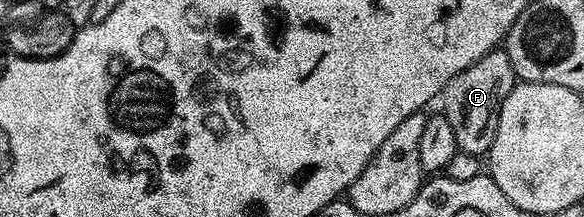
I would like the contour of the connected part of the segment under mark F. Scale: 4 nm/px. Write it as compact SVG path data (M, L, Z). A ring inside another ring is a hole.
M505 49L488 52L476 64L464 68L442 90L440 95L441 113L445 114L448 124L452 124L452 133L456 135L456 144L463 154L489 155L492 140L496 136L496 124L500 120L500 108L516 85L512 60L508 60Z

